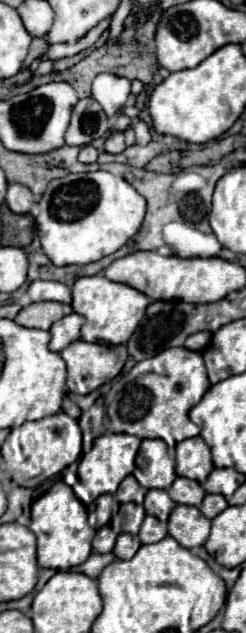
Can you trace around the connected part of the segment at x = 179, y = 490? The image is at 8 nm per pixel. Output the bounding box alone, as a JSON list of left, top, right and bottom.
[166,476,206,506]

